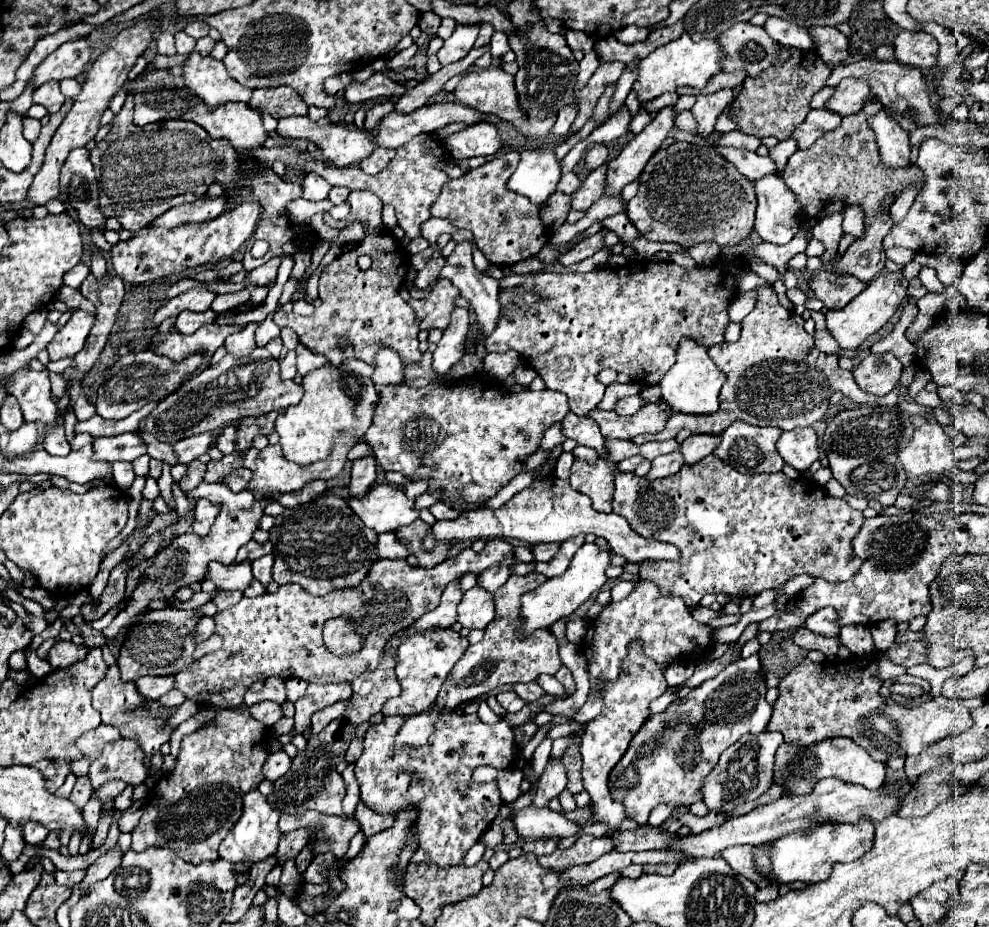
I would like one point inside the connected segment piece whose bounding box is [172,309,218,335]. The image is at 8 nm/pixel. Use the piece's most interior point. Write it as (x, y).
(187, 322)

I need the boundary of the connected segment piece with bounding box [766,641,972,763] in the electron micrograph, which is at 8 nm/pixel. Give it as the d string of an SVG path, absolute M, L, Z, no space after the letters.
M892 643L886 651L874 651L872 655L862 657L862 663L858 657L850 657L846 663L802 661L780 681L780 695L772 705L774 711L766 729L782 733L784 741L796 745L812 745L828 737L850 737L876 761L886 763L896 755L920 755L936 741L948 735L964 733L972 727L970 711L960 701L948 699L944 695L932 697L912 709L904 709L894 699L882 697L882 681L878 677L880 657L900 665L926 663L926 643Z

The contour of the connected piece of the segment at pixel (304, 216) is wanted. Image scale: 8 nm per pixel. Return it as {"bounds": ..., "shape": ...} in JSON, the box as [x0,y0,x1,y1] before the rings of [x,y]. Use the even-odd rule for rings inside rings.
{"bounds":[286,199,332,223],"shape":[[[296,199],[296,201],[290,201],[290,203],[286,205],[286,213],[290,215],[290,221],[292,221],[292,223],[304,223],[304,221],[308,221],[312,215],[316,215],[316,213],[330,211],[330,207],[332,207],[332,203],[330,203],[328,199],[316,201],[316,203],[306,201],[306,199]]]}

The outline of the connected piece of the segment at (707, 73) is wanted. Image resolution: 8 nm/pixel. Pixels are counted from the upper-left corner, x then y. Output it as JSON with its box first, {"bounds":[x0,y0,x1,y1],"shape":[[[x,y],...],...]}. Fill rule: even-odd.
{"bounds":[632,33,722,103],"shape":[[[684,33],[680,39],[674,39],[662,47],[658,47],[654,53],[650,53],[646,59],[640,59],[636,65],[636,83],[632,85],[632,91],[636,91],[640,103],[648,103],[662,93],[670,91],[674,93],[676,89],[688,85],[688,87],[698,87],[702,89],[706,81],[720,73],[718,61],[722,59],[720,45],[714,39],[702,39],[700,43],[694,43],[688,33]]]}

